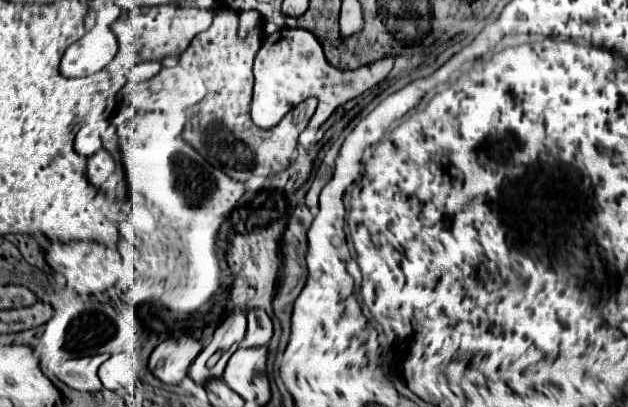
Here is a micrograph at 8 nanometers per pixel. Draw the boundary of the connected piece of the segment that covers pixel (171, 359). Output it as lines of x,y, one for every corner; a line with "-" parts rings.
192,337
168,339
152,351
148,369
162,383
180,385
180,381
188,373
190,363
196,359
200,351
202,351
202,345

